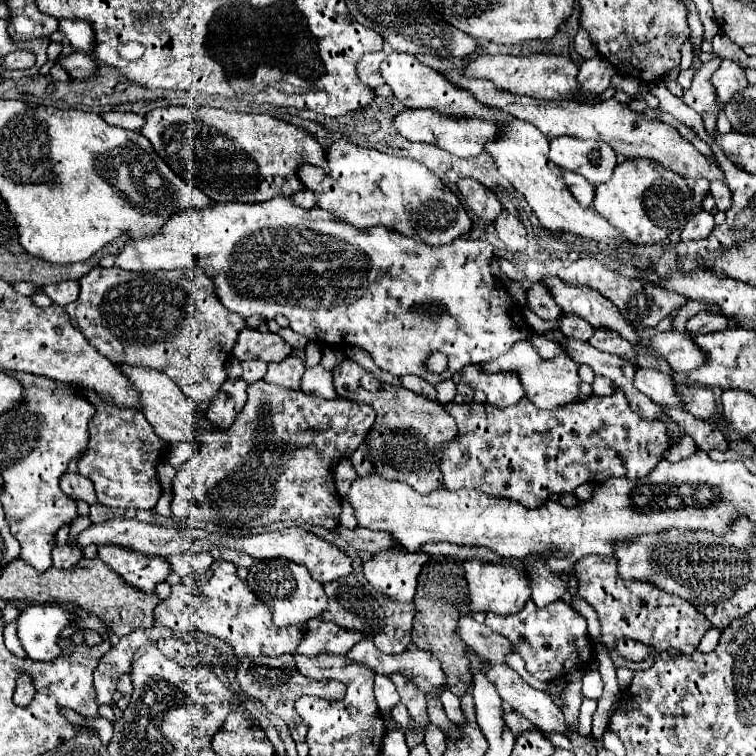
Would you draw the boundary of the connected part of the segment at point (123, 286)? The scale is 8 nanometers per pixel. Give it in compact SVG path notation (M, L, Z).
M95 267L81 277L79 299L67 305L67 313L75 329L109 361L113 363L137 363L153 367L173 379L185 397L195 405L199 415L205 415L207 405L215 399L219 387L227 379L225 363L231 357L231 349L241 329L247 327L245 319L231 313L215 299L213 281L201 273L201 269L177 269L177 271L149 271L133 273L117 267Z

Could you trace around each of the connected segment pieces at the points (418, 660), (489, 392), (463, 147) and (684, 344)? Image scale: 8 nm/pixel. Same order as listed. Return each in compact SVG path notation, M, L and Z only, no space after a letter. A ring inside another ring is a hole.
M361 639L357 645L353 645L353 649L347 653L347 657L353 657L359 663L369 665L375 673L383 673L383 675L393 675L393 673L401 673L403 677L407 677L421 693L425 693L427 697L439 699L443 689L447 689L447 677L441 669L441 661L437 657L433 657L433 653L417 649L417 647L409 647L399 655L387 655L383 651L379 651L375 647L375 643L371 639Z
M465 365L461 371L457 371L453 375L453 381L485 391L487 401L493 407L515 405L525 395L521 381L519 381L519 375L513 371L485 373L485 371L481 371L479 365Z
M417 109L417 111L403 111L395 117L395 127L399 129L399 133L411 141L425 141L431 145L437 145L441 149L447 149L449 153L455 153L459 157L477 157L485 151L485 145L489 141L497 139L497 131L499 127L493 125L493 121L485 121L481 117L451 117L439 111L431 111L431 109Z
M659 333L649 341L649 351L659 355L659 359L667 361L667 365L675 373L687 373L693 369L699 369L707 355L701 353L701 349L695 345L693 337L689 333Z

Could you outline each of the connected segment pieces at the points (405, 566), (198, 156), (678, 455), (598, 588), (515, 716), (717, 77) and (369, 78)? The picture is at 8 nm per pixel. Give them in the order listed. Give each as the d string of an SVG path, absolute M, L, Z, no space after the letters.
M397 549L381 551L363 565L363 573L365 573L365 579L379 593L389 595L393 601L405 603L405 601L413 601L415 589L417 589L417 577L421 573L421 567L427 563L427 559L429 559L429 553L405 553L405 551L397 551Z
M163 107L145 115L141 133L151 141L155 151L173 169L175 175L185 179L191 187L203 191L215 203L263 203L279 195L293 195L305 185L299 179L303 165L315 165L327 169L327 153L311 133L305 129L261 113L229 113L211 107Z
M685 435L681 439L675 439L675 445L669 449L669 453L665 453L665 459L681 461L681 459L689 457L689 453L695 453L695 451L697 451L695 441L689 435Z
M589 555L579 559L579 581L581 597L599 613L603 643L609 647L609 655L617 655L615 645L619 639L633 639L649 645L651 649L669 649L675 647L685 655L691 655L699 639L711 629L709 621L681 597L673 597L661 589L655 589L653 583L643 581L625 581L617 577L615 557Z
M505 713L503 717L505 717L505 723L509 725L509 729L513 731L513 735L523 733L525 729L531 729L531 727L533 727L531 721L527 721L525 717L521 717L519 713Z
M723 61L721 67L713 73L711 83L713 83L713 87L717 89L719 97L727 103L737 91L745 89L747 79L745 79L745 71L743 71L737 63L733 63L733 61Z
M377 51L377 53L369 53L365 55L359 63L357 63L357 77L361 79L361 83L365 83L367 87L375 89L379 85L385 85L385 81L381 81L381 75L377 73L381 61L385 61L387 53Z

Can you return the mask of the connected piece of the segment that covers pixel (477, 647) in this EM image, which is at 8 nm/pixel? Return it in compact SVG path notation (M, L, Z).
M473 617L459 619L459 627L467 647L491 663L505 663L505 657L515 651L511 641L491 631L487 625L479 625Z

